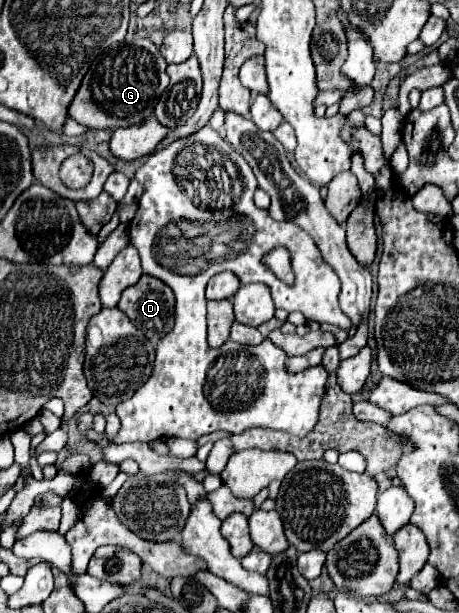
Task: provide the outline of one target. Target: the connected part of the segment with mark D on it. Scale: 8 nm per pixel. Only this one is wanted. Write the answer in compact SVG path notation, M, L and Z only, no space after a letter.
M147 274L121 294L117 306L153 344L171 332L175 324L173 290L159 278Z

